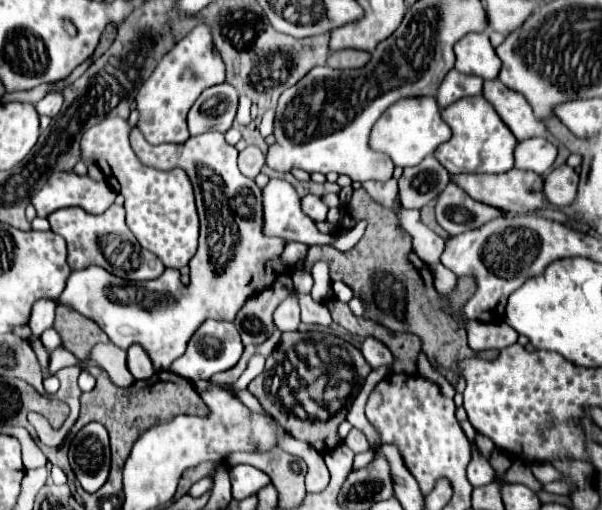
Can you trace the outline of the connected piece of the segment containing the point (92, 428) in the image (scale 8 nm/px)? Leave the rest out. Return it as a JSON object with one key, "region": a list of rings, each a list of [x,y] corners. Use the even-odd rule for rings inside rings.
{"region":[[[97,421],[87,423],[69,445],[71,469],[85,491],[93,493],[107,481],[109,461],[107,429]]]}

